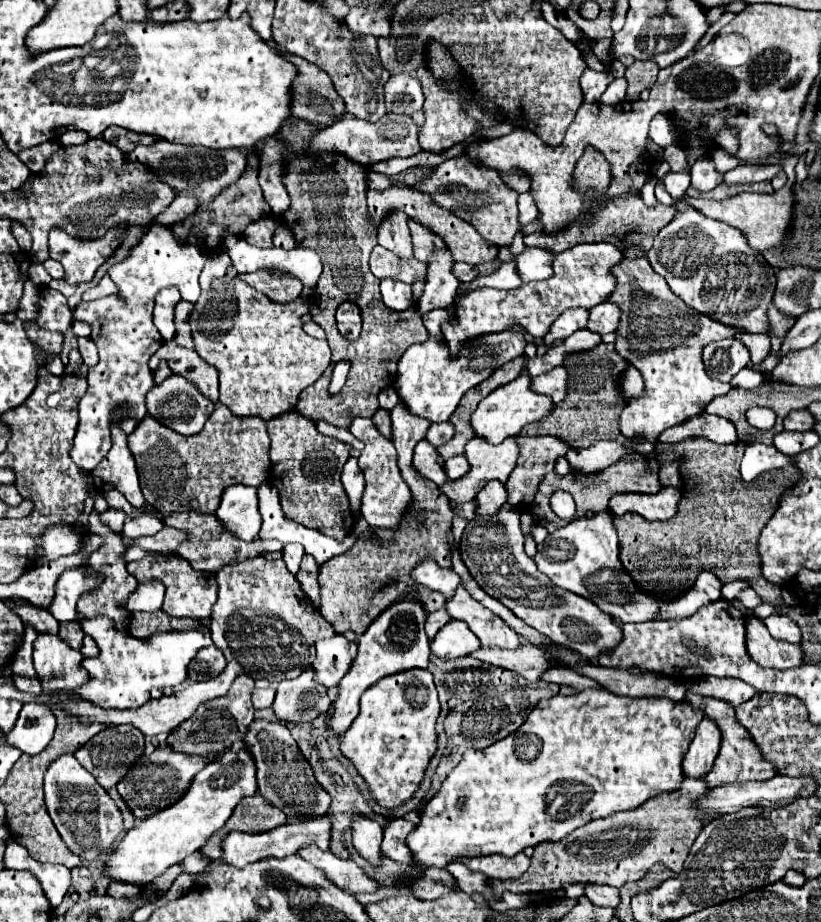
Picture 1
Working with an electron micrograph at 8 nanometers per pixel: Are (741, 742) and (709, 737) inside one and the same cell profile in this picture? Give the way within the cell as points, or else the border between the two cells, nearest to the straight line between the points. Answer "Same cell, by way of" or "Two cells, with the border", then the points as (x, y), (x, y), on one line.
Two cells, with the border (704, 717), (712, 719), (721, 732), (719, 754), (715, 759), (713, 768), (707, 773), (705, 778)

